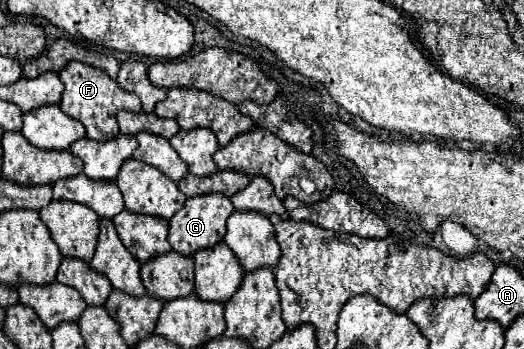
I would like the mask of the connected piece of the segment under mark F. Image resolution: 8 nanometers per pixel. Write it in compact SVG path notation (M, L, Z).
M69 62L61 72L59 78L65 84L63 96L61 96L61 108L67 116L83 122L83 126L87 128L87 136L91 136L91 140L111 140L117 132L117 110L131 110L131 112L139 112L141 110L141 100L139 96L135 96L133 92L123 90L115 80L111 80L107 76L107 72L93 68L89 64L83 62Z

